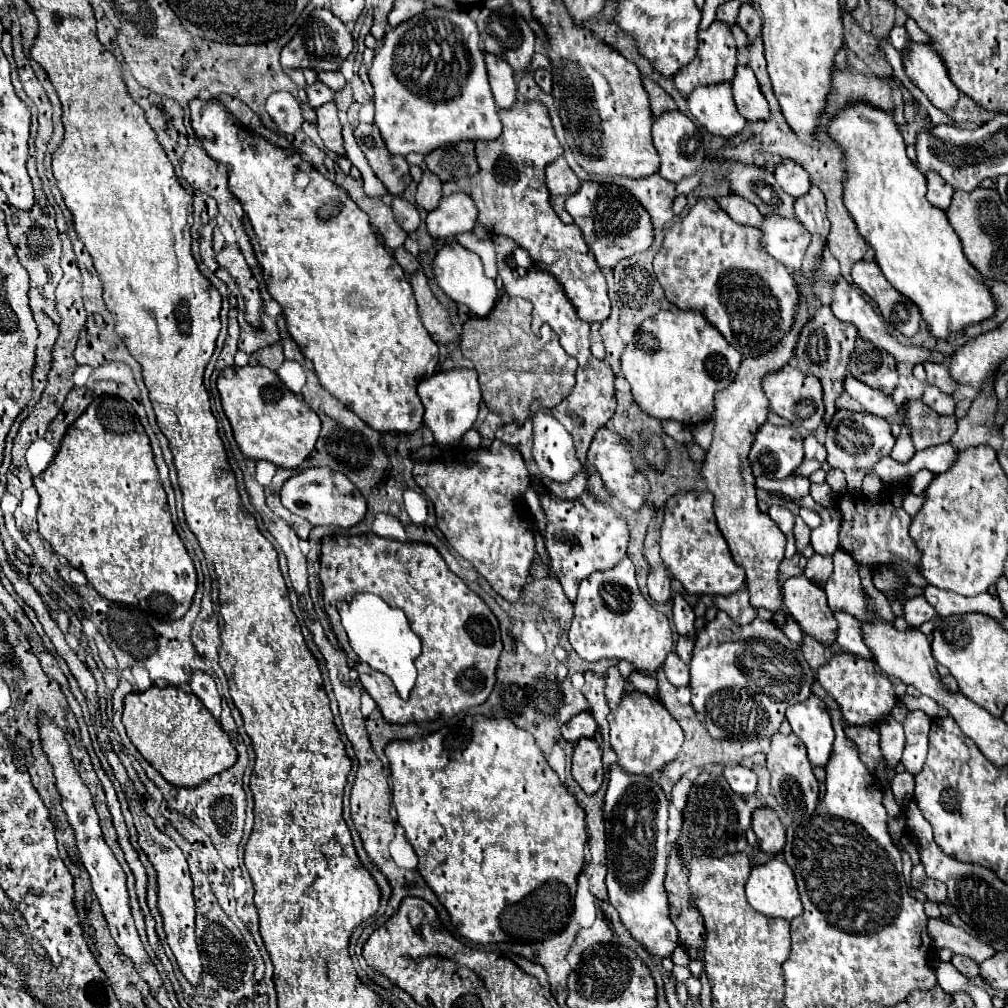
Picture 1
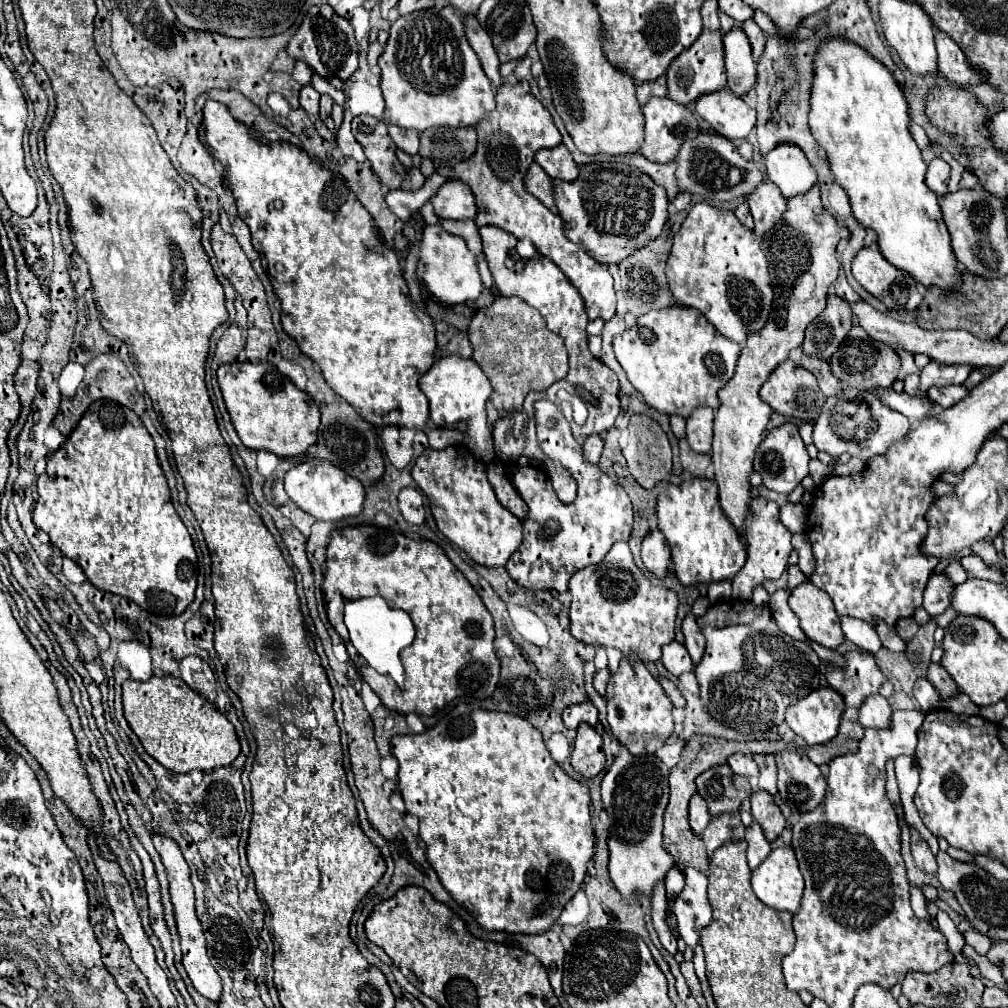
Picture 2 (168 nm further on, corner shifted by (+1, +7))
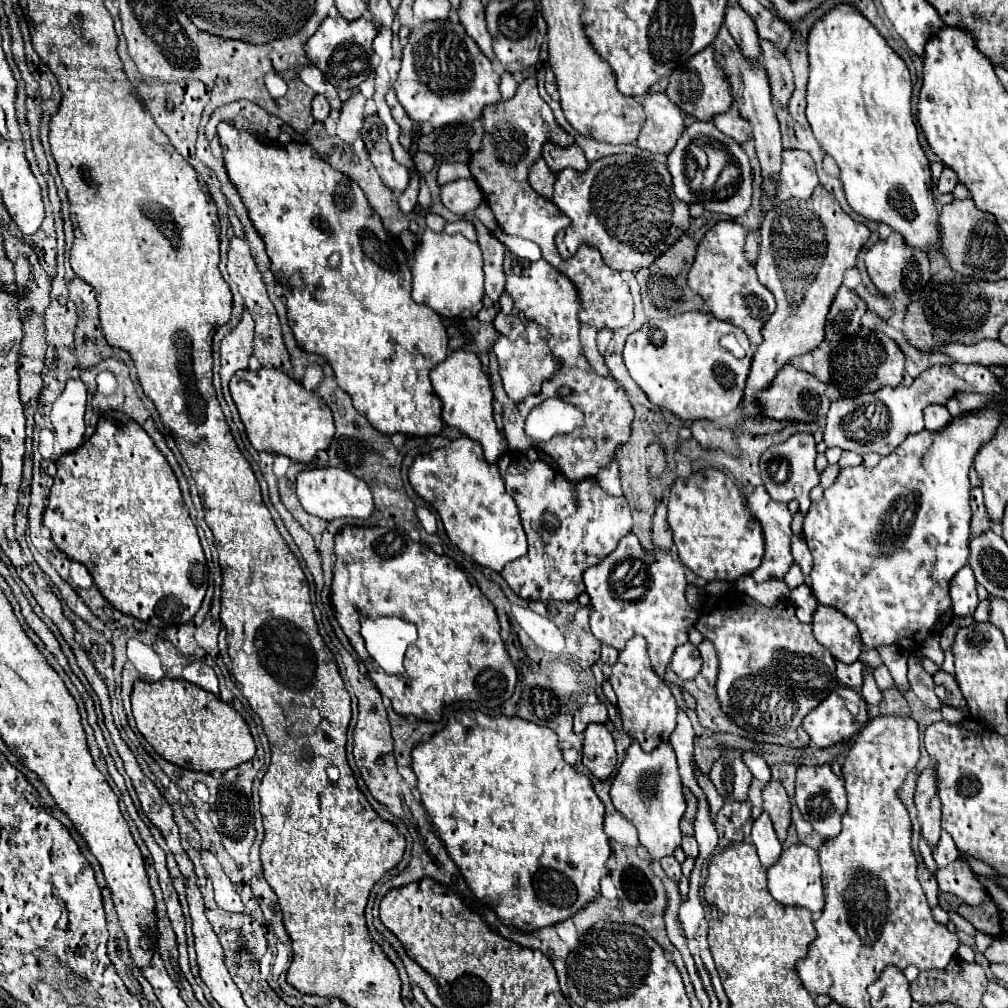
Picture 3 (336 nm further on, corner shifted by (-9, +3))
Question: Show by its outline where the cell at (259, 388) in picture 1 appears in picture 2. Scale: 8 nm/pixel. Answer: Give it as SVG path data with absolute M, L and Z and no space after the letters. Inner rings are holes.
M228 363L218 367L218 385L238 437L248 449L264 449L278 457L302 455L316 443L320 411L312 397L300 391L276 367L266 363Z

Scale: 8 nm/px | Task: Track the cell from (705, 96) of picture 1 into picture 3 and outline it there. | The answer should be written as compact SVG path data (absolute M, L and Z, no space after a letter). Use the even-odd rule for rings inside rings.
M732 105L726 113L714 115L714 125L728 137L732 137L736 143L746 143L752 139L752 125L740 115L740 109Z

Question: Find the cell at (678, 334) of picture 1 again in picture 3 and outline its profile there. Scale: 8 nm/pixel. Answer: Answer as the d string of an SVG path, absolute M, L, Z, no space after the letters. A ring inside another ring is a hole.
M694 311L670 319L648 321L640 331L628 335L624 363L630 377L640 385L652 405L664 407L686 421L718 421L736 411L750 369L752 349L742 329L720 321L710 313ZM734 333L746 349L744 359L736 359L720 345L720 337Z

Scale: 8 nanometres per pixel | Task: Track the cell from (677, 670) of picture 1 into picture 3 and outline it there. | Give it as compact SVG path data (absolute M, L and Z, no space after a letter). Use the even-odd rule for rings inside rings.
M692 643L680 645L674 651L670 661L670 669L682 679L694 679L700 673L700 665L702 665L702 659L698 655L698 649Z

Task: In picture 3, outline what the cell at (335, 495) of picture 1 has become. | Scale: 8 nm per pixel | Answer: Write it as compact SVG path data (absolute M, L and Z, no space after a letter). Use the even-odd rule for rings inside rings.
M322 467L322 469L308 469L296 477L296 495L300 505L310 513L324 521L340 519L340 517L356 517L368 519L374 511L374 501L368 485L354 477L352 473L338 469L338 467Z

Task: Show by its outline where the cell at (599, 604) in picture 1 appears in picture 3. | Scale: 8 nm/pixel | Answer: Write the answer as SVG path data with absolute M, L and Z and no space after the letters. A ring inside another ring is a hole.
M634 533L626 535L602 563L586 569L586 593L590 597L590 627L592 635L604 645L624 649L626 641L642 635L648 641L648 653L658 677L670 663L674 649L688 641L688 627L700 617L686 601L684 565L670 553L648 553L640 547Z

